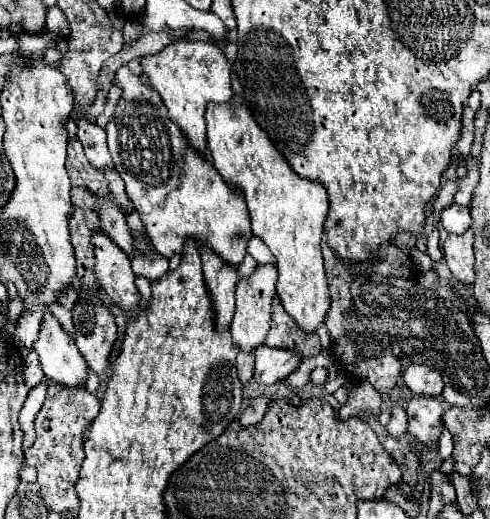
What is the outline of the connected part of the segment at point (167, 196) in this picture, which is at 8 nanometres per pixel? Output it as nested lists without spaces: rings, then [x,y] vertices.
[[[127,64],[117,70],[115,78],[123,88],[123,98],[105,126],[107,146],[155,250],[165,258],[173,258],[175,254],[183,254],[185,242],[191,238],[203,242],[233,270],[239,270],[251,238],[243,198],[227,186],[211,162],[191,150],[179,128],[169,120],[167,108],[155,90],[131,74]]]

